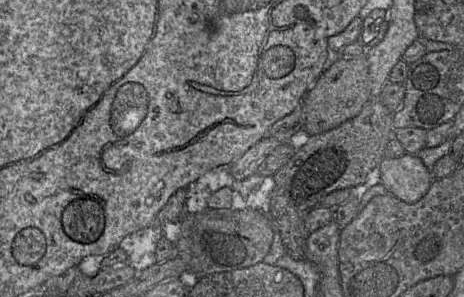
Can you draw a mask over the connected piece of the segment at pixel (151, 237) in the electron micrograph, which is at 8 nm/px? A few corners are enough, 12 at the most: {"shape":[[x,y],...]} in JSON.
{"shape":[[180,220],[154,221],[119,244],[135,271],[157,263],[155,251],[166,237],[176,243]]}

